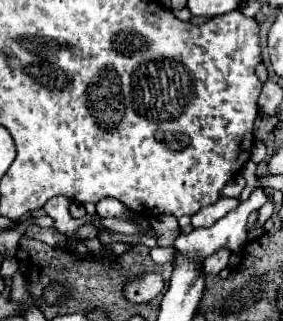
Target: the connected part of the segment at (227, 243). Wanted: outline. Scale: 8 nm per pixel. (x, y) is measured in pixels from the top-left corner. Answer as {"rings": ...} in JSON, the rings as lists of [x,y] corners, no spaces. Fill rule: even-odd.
{"rings":[[[253,189],[247,201],[219,219],[207,229],[193,229],[189,235],[179,235],[175,239],[175,249],[183,251],[185,257],[193,261],[203,261],[219,249],[229,249],[231,253],[241,253],[247,245],[247,217],[253,209],[263,207],[267,195],[263,189]]]}

